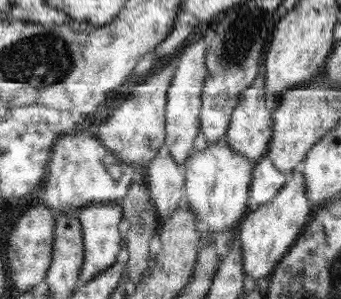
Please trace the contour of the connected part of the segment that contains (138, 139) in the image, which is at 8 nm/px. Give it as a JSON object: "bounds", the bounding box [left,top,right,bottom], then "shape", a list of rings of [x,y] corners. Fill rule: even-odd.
{"bounds":[97,66,176,167],"shape":[[[166,66],[158,74],[150,76],[144,84],[135,84],[132,98],[128,96],[120,108],[112,112],[112,118],[100,126],[97,137],[108,150],[111,150],[122,163],[138,164],[140,167],[150,163],[165,144],[165,111],[167,92],[176,68]]]}

